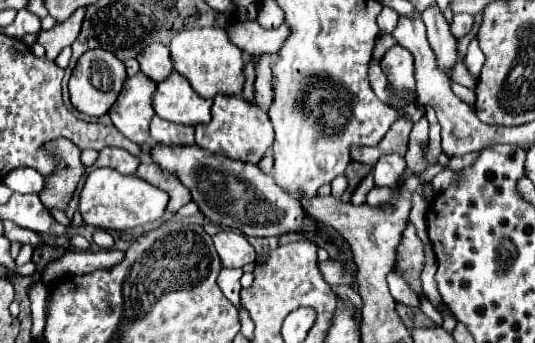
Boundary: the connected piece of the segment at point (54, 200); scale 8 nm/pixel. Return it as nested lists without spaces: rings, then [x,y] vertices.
[[[64,138],[46,144],[46,148],[50,152],[56,152],[58,170],[56,170],[56,174],[46,178],[46,190],[40,194],[40,200],[48,210],[50,208],[66,210],[66,206],[84,174],[84,164],[80,162],[80,150],[70,140],[64,140]]]

